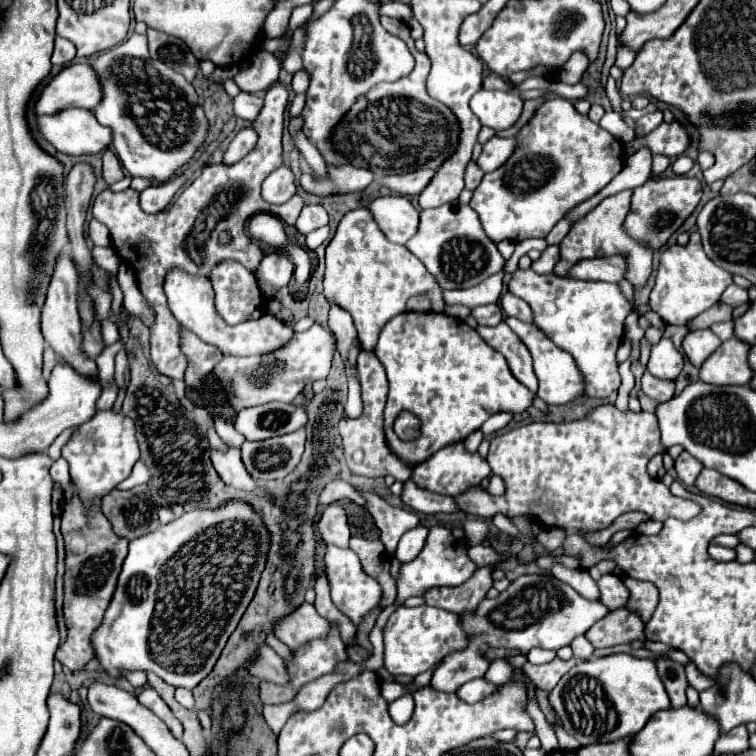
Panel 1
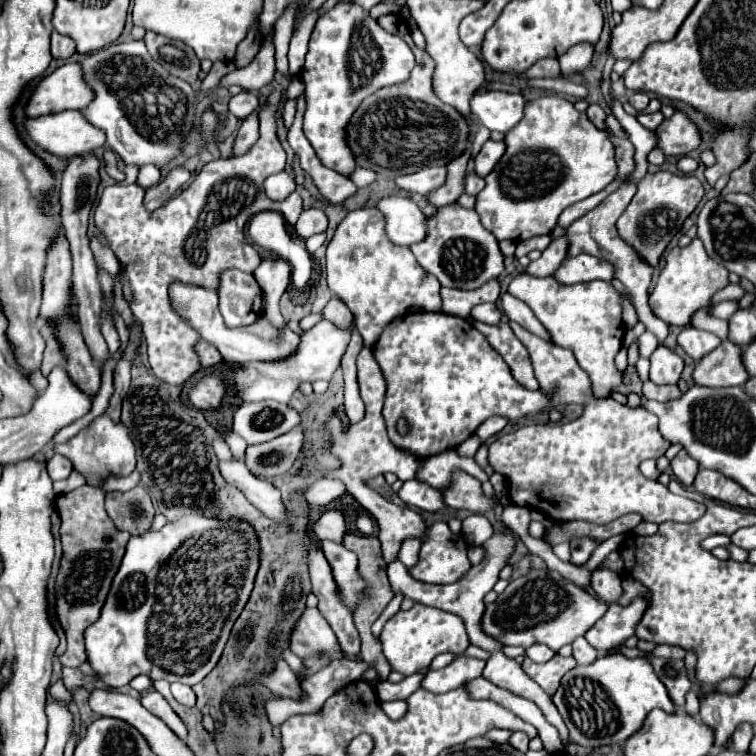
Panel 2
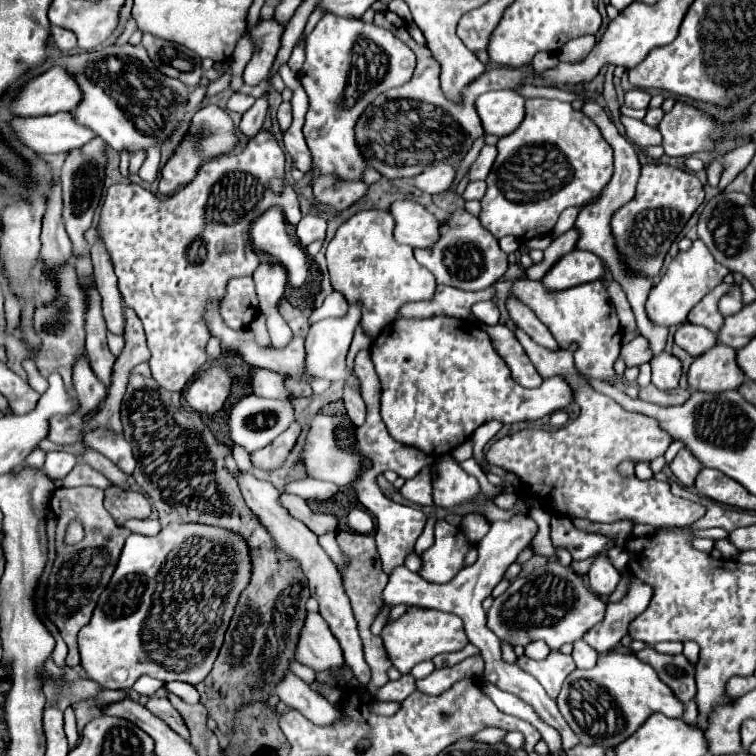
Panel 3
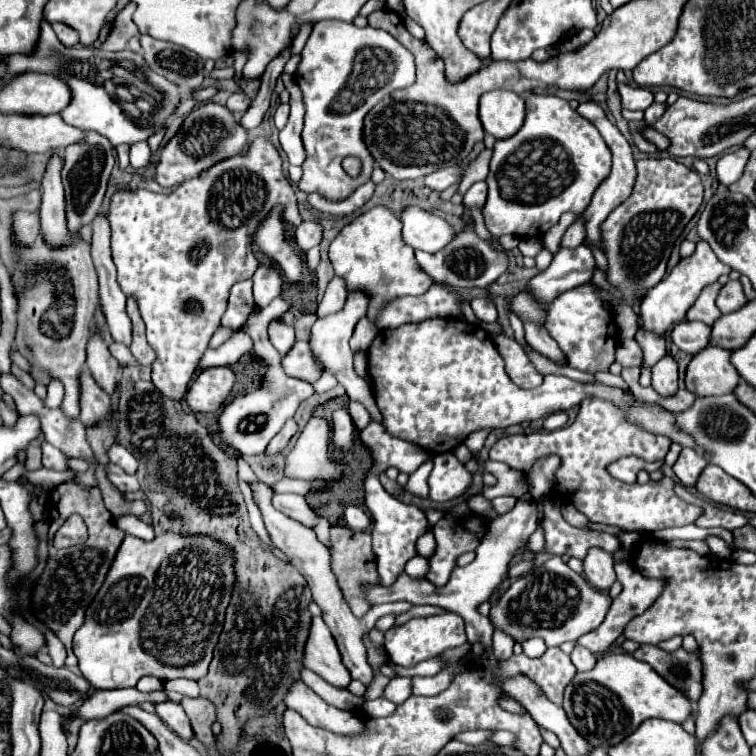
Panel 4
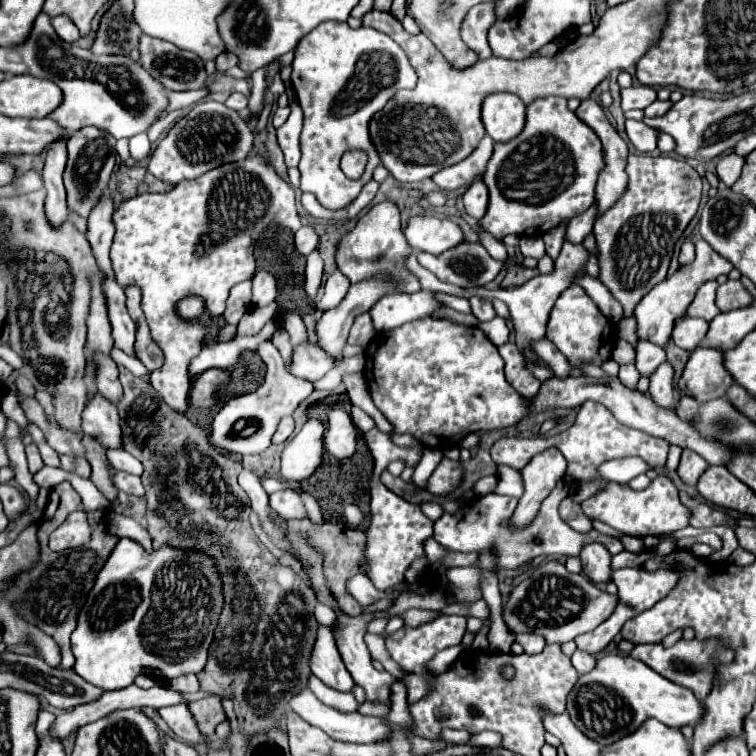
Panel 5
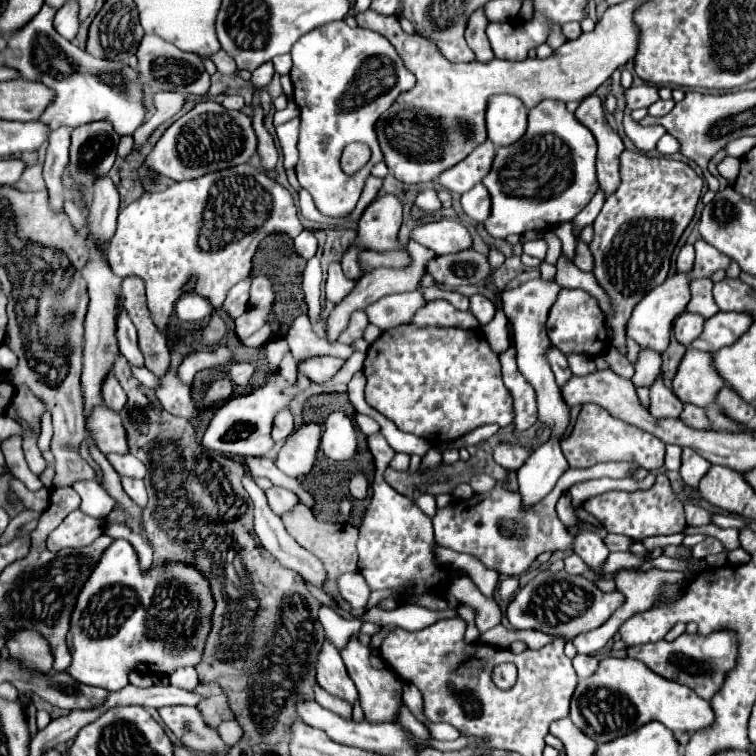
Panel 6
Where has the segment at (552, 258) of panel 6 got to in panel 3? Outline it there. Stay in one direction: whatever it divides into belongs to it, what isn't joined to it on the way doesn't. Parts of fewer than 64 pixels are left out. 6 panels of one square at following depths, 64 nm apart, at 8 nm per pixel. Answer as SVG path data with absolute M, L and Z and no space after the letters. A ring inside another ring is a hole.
M570 208L570 210L564 210L564 212L560 214L560 220L558 220L558 224L554 226L554 230L552 230L552 234L550 234L550 238L554 240L556 236L560 236L560 234L564 234L566 230L570 230L570 228L574 226L574 220L576 220L576 216L578 216L578 212L580 212L580 208Z

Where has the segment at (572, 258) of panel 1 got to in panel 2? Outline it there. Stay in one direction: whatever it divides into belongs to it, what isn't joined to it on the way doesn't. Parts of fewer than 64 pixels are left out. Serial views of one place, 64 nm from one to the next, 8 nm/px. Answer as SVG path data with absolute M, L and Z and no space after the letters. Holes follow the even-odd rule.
M608 132L608 138L612 140L614 148L616 148L616 164L618 164L618 174L620 180L622 180L622 186L618 190L614 190L612 194L608 194L594 210L586 212L582 218L578 218L568 230L566 234L570 234L570 248L568 248L568 254L570 256L578 256L582 252L586 254L592 254L592 256L598 256L602 260L608 260L612 266L614 266L614 278L618 278L626 292L630 294L630 300L632 300L632 306L636 308L636 314L638 314L638 320L646 326L648 332L652 332L656 338L658 338L658 344L664 344L666 336L668 336L668 324L662 322L660 318L656 318L648 306L648 288L650 288L650 280L652 280L652 270L648 264L644 264L644 260L636 254L634 248L630 248L616 232L616 220L620 218L622 210L630 204L632 196L636 194L636 184L632 180L628 180L628 176L632 176L632 172L636 170L636 162L634 162L634 146L630 140L622 140L622 138L616 138L614 134Z

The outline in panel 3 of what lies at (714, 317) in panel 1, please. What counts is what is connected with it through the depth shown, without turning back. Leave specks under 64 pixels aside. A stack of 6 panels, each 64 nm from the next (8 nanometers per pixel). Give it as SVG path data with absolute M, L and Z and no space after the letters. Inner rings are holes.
M732 284L730 292L724 294L724 296L720 298L720 302L718 302L718 310L720 310L722 316L730 316L730 314L742 310L742 306L744 306L744 304L742 304L742 290L740 290L738 284Z

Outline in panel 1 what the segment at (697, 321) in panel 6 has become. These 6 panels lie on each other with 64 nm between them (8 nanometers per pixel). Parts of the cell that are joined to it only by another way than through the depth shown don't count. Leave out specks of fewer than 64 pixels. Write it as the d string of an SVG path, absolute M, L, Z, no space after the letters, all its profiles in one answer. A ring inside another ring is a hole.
M708 328L706 330L692 330L682 340L684 354L696 366L700 366L720 344L722 344L720 338L712 330L708 330Z

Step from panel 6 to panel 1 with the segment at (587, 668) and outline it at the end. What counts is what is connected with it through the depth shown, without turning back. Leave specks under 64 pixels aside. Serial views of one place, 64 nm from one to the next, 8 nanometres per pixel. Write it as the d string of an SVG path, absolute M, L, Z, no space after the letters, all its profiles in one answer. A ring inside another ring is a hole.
M578 636L572 640L572 650L574 650L574 658L576 660L588 660L592 654L594 654L594 646L584 638L584 636Z

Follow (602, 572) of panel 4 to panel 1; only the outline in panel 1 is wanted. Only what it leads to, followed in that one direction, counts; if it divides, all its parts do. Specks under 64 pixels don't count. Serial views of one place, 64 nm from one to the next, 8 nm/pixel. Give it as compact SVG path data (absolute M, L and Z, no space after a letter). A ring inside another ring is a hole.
M602 574L600 580L596 580L596 584L600 588L600 602L608 606L608 610L614 610L626 604L630 592L626 590L626 586L616 574Z

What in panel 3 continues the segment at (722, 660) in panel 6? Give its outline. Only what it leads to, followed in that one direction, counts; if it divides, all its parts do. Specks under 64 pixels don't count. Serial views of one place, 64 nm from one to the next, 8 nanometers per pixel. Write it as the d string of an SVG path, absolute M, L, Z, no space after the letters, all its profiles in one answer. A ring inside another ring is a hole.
M652 646L636 652L636 656L650 664L660 680L672 688L672 692L686 704L696 698L696 666L686 660L684 654L668 656L656 652Z

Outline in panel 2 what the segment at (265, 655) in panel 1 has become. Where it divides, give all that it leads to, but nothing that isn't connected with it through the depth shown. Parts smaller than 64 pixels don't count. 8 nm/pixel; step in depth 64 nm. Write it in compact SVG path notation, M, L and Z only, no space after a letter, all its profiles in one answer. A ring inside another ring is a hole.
M280 660L276 664L276 670L262 678L262 684L268 686L276 696L280 698L288 698L288 700L302 700L304 694L302 694L302 680L288 668L288 664L284 660Z

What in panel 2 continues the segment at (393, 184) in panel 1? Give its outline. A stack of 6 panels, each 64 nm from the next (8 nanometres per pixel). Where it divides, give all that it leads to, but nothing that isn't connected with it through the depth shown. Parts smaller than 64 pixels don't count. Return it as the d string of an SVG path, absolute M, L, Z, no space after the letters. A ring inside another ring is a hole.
M426 166L416 174L410 176L400 176L396 178L396 184L408 192L418 192L418 194L430 194L430 190L436 190L446 182L446 168L444 166Z

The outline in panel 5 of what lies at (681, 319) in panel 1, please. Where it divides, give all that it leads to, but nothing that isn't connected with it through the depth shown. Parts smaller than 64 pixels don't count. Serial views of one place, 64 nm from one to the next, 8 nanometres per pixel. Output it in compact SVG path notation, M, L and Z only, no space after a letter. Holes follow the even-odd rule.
M698 240L696 242L696 260L688 266L682 266L676 274L672 274L670 278L666 278L664 282L660 282L658 286L654 286L636 306L634 310L634 318L636 318L636 336L640 340L648 340L654 342L656 346L666 346L672 334L672 326L678 318L682 318L686 314L688 304L694 300L694 294L698 290L698 286L706 280L716 280L720 274L728 274L732 270L732 264L726 262L726 258L722 258L716 250L710 248L708 242Z

